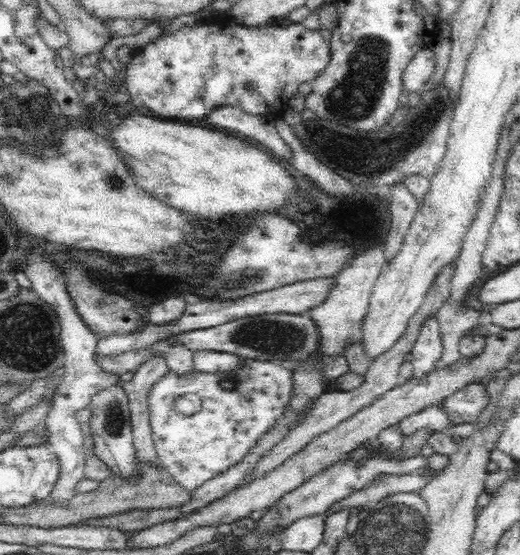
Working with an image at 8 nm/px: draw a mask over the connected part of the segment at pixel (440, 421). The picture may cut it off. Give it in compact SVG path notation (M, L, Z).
M438 401L424 407L417 413L403 418L399 421L399 426L401 426L401 430L406 436L419 429L429 429L430 431L441 433L445 429L453 429L455 422L451 420L451 416L449 416L447 408L443 406L443 402Z

